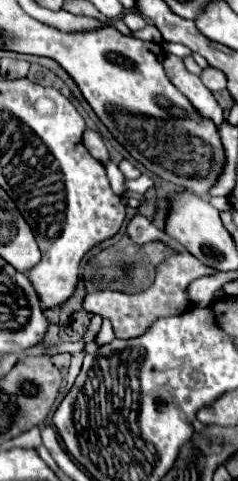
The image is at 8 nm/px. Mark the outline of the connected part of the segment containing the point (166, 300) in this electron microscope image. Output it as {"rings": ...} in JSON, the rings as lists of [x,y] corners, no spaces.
{"rings":[[[183,251],[183,253],[175,253],[169,259],[165,259],[163,263],[157,265],[157,277],[153,281],[153,285],[143,291],[143,293],[135,293],[135,295],[127,295],[127,293],[119,293],[119,291],[97,291],[97,293],[89,293],[85,297],[85,311],[97,313],[103,319],[109,319],[113,323],[113,331],[117,339],[131,339],[131,337],[141,337],[159,317],[167,317],[167,315],[183,315],[185,311],[193,309],[193,301],[187,295],[187,287],[191,281],[211,275],[215,271],[211,271],[209,267],[205,267],[203,263],[199,263],[191,253]]]}

